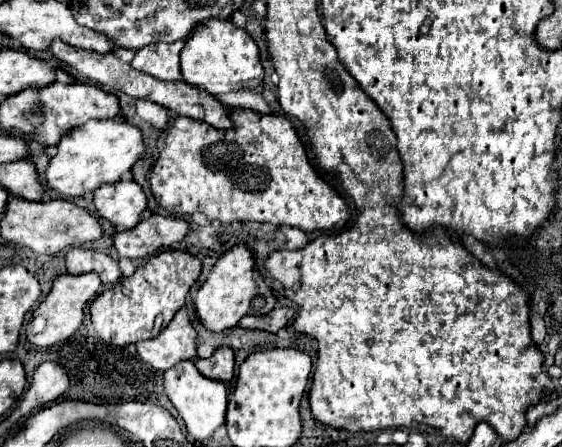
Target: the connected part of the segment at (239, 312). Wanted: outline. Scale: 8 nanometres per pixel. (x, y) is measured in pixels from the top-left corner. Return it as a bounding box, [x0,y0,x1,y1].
[195,244,277,332]

